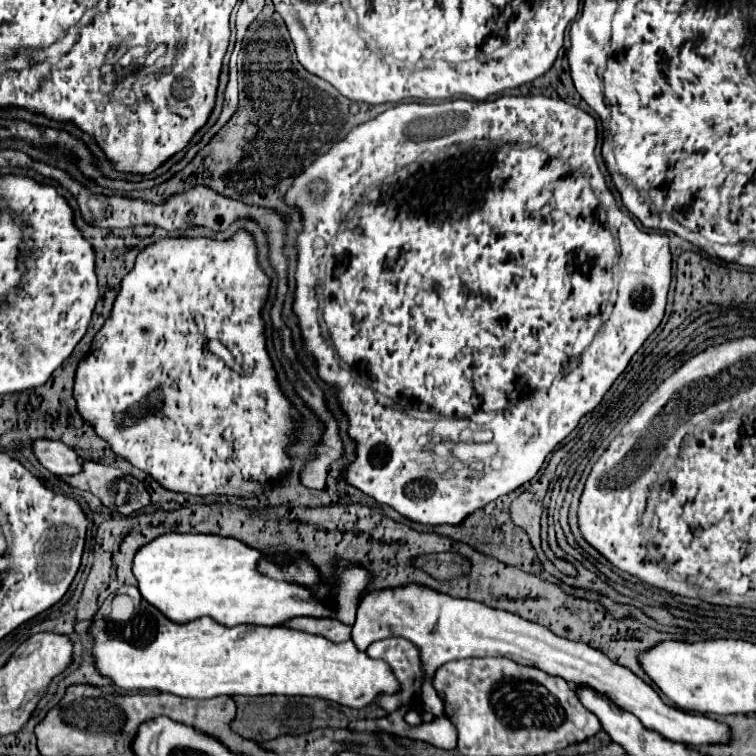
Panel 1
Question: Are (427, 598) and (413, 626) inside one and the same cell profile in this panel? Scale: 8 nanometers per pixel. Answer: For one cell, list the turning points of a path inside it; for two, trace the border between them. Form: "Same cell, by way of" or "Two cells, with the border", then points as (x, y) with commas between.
Same cell, by way of (421, 612)

